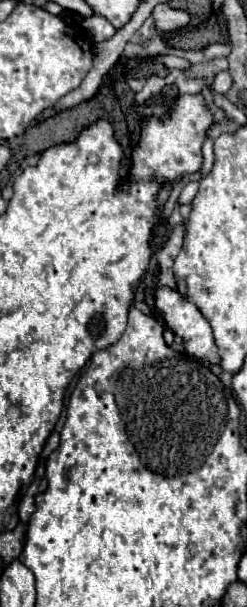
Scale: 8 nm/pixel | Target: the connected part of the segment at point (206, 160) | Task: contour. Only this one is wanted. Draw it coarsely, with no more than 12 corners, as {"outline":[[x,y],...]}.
{"outline":[[213,140],[203,144],[201,172],[209,174],[213,168]]}

